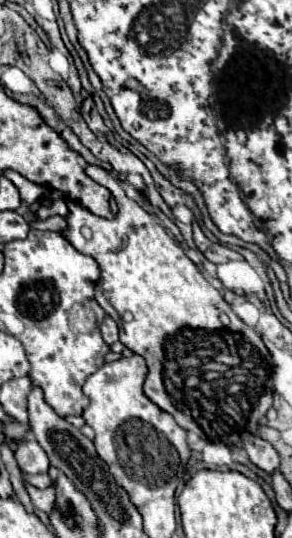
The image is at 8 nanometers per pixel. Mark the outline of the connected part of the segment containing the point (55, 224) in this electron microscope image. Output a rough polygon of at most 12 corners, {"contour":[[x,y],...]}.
{"contour":[[52,215],[45,221],[32,221],[29,225],[48,231],[66,231],[66,219]]}

